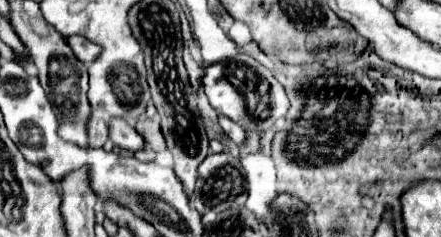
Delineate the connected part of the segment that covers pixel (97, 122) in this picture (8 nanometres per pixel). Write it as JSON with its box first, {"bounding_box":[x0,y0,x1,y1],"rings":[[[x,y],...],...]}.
{"bounding_box":[88,110,110,148],"rings":[[[99,110],[93,111],[88,121],[88,139],[91,148],[100,147],[100,142],[109,139],[109,128],[107,122],[110,116]]]}

